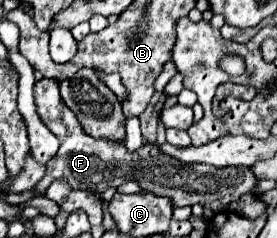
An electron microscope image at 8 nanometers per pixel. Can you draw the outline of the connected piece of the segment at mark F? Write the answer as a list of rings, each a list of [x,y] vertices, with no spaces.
[[[43,78],[35,82],[35,104],[37,114],[43,124],[57,134],[61,148],[47,162],[47,174],[37,182],[33,190],[45,194],[53,180],[65,180],[75,190],[93,190],[103,192],[107,188],[119,188],[129,180],[135,180],[143,190],[149,190],[159,196],[173,198],[175,206],[193,206],[201,204],[213,212],[229,210],[233,200],[239,200],[243,194],[253,194],[257,188],[257,178],[249,168],[213,168],[209,164],[185,164],[167,154],[161,154],[153,144],[141,146],[137,152],[127,152],[123,144],[109,144],[105,140],[95,140],[83,132],[77,124],[77,118],[59,94],[59,82],[55,78]]]

